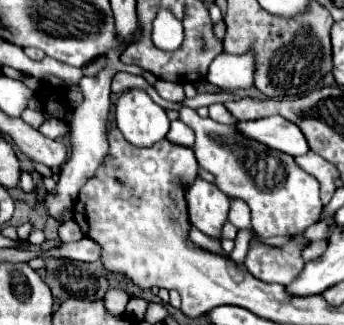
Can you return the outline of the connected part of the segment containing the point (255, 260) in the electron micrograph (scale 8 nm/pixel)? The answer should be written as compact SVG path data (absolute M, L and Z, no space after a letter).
M296 235L294 243L288 243L284 247L254 245L248 249L244 265L260 281L290 285L300 269L304 269L304 261L300 257L304 243L306 239L302 235Z

